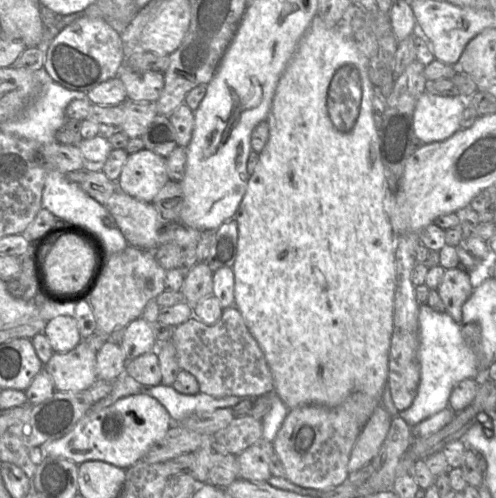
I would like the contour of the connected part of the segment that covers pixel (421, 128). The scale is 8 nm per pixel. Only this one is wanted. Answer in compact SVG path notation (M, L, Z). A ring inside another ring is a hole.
M425 91L417 100L413 129L421 144L443 141L461 129L461 116L467 100Z

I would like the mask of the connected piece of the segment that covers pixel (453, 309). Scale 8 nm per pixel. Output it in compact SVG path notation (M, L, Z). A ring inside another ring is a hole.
M462 267L446 269L437 291L445 305L445 311L461 322L462 307L473 292L468 272Z

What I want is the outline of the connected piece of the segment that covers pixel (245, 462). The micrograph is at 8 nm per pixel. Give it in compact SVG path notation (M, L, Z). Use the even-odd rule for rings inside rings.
M261 438L237 456L239 479L248 481L268 481L272 476L270 460L274 454L271 442Z

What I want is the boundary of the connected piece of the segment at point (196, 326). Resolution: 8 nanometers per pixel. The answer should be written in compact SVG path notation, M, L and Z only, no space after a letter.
M235 306L223 309L221 318L213 325L207 325L194 316L190 317L187 321L174 327L171 341L176 349L180 369L189 372L196 378L200 393L215 398L228 396L257 398L269 395L274 390L272 374L264 354Z

